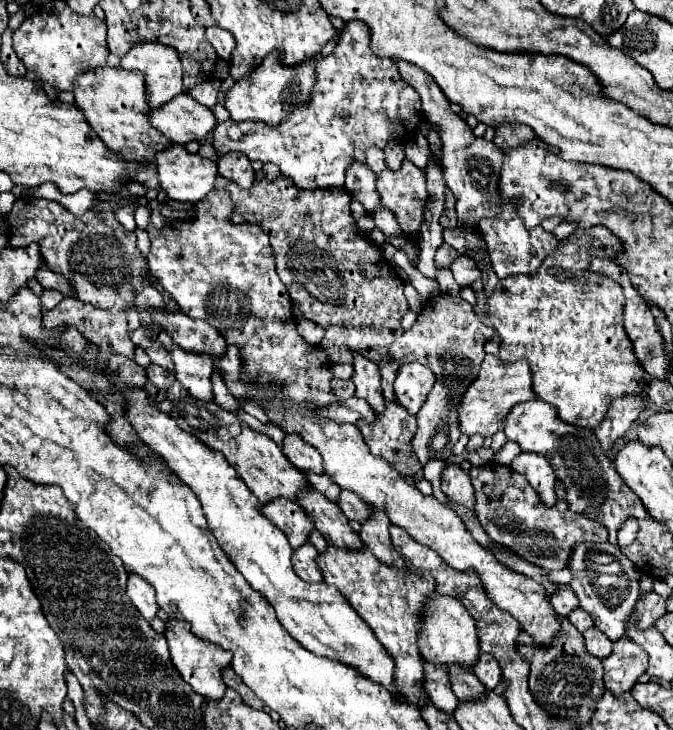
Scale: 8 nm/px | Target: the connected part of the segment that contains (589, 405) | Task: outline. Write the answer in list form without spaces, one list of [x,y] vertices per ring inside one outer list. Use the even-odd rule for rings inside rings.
[[[604,226],[574,232],[558,244],[556,252],[546,256],[536,274],[520,274],[500,280],[486,300],[492,326],[502,336],[500,358],[504,362],[526,358],[532,368],[534,392],[538,398],[550,402],[564,422],[582,428],[596,428],[616,396],[642,392],[640,384],[646,376],[634,358],[630,340],[622,326],[624,294],[620,284],[590,272],[590,260],[596,256],[612,256],[620,250],[618,244],[620,240]]]

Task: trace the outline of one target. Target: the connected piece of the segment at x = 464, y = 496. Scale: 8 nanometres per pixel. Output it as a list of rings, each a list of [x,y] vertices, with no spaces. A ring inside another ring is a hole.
[[[448,464],[442,472],[442,492],[466,508],[474,508],[474,488],[470,476],[460,468],[460,464]]]

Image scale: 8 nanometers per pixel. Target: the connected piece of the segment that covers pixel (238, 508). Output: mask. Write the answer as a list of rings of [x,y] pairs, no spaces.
[[[112,382],[110,388],[124,394],[128,402],[128,420],[138,436],[160,456],[164,456],[164,462],[174,470],[174,474],[178,474],[178,478],[182,478],[196,492],[218,544],[248,584],[274,606],[278,622],[284,630],[306,650],[352,666],[362,676],[388,688],[398,702],[408,702],[402,700],[402,694],[394,688],[394,660],[382,648],[372,628],[366,626],[366,622],[334,586],[308,584],[294,574],[290,562],[292,548],[286,536],[278,532],[278,528],[260,512],[262,504],[256,496],[252,496],[246,484],[238,480],[238,474],[230,468],[230,464],[226,464],[224,456],[206,448],[200,440],[196,440],[196,436],[180,430],[168,414],[154,408],[154,400],[144,390],[122,390]]]

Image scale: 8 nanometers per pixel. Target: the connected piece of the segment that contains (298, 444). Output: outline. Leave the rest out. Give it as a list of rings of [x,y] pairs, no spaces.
[[[290,434],[284,438],[282,452],[298,470],[312,470],[316,474],[324,472],[320,452],[316,452],[310,444],[304,444],[298,434]]]

